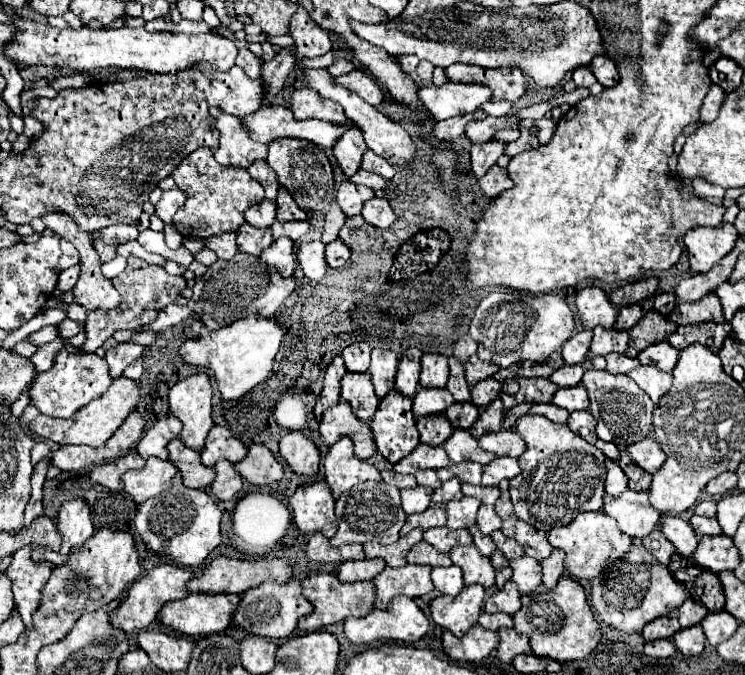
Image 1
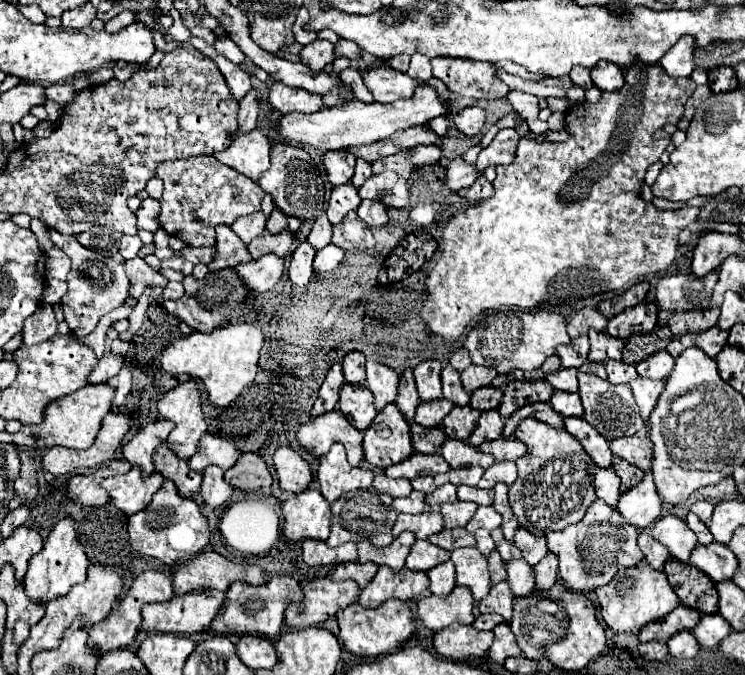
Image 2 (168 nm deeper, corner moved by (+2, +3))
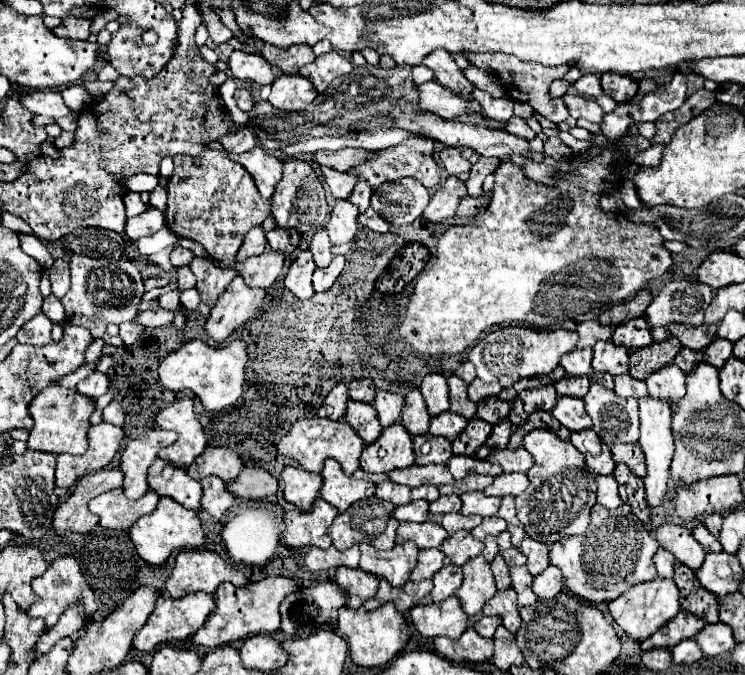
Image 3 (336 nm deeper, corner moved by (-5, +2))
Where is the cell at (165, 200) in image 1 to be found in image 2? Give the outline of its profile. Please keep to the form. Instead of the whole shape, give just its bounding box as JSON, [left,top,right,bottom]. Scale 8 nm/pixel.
[135,198,161,232]

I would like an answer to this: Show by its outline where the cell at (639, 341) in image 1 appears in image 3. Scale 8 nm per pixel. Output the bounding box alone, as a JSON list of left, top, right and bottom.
[630,339,682,381]

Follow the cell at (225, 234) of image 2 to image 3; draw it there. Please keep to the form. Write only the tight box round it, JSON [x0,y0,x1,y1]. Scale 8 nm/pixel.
[190,259,236,313]

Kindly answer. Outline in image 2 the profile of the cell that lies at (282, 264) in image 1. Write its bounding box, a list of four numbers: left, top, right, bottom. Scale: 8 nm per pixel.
[235,254,285,294]

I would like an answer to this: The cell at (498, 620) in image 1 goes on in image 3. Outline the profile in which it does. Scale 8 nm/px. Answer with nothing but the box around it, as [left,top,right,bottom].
[474,617,500,637]

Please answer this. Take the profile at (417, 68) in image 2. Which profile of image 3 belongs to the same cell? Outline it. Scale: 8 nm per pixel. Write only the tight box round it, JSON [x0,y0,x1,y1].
[412,65,435,84]

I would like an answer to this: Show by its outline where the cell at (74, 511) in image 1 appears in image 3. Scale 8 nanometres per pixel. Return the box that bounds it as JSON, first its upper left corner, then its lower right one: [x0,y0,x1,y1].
[26,557,96,631]

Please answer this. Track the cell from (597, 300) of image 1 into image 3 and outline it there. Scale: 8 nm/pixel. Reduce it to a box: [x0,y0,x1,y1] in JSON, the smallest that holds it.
[576,321,614,349]

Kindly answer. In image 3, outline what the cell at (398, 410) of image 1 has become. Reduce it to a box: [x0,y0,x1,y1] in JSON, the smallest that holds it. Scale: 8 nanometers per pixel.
[360,423,414,473]

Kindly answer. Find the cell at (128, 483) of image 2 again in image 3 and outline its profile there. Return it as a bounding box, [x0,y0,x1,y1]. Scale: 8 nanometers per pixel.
[90,489,158,531]

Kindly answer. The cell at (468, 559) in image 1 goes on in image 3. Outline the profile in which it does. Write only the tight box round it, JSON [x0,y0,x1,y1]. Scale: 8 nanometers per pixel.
[454,555,496,617]

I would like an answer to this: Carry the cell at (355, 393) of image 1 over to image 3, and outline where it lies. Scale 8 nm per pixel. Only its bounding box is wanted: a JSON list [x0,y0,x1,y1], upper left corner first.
[344,399,382,445]

